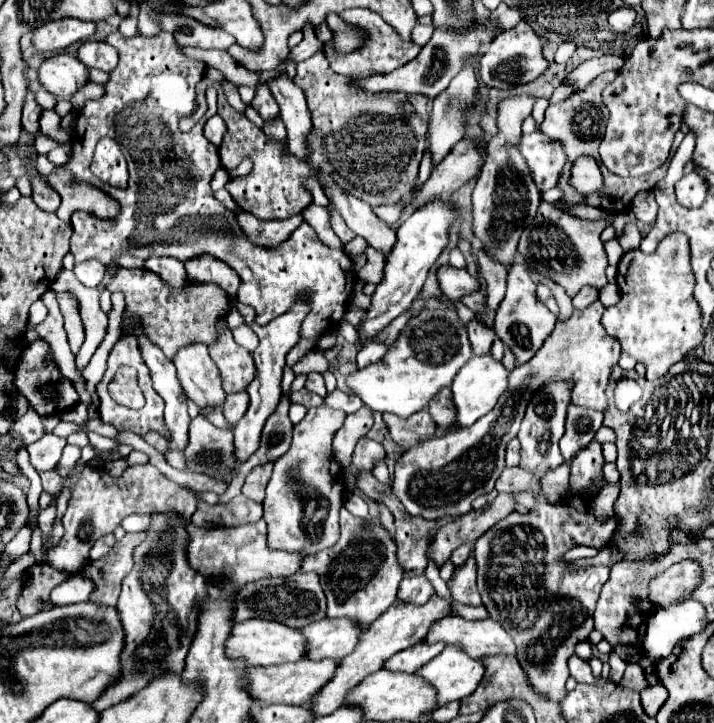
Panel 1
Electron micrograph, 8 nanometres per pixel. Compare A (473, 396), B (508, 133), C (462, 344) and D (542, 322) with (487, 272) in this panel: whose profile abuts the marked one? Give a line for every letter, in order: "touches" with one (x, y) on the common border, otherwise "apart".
A: apart
B: touches (492, 258)
C: apart
D: touches (505, 290)

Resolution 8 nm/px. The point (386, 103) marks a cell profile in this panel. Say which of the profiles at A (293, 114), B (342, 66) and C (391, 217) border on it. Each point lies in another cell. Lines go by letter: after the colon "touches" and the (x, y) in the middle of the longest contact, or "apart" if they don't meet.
A: touches (310, 113)
B: touches (333, 69)
C: touches (387, 204)

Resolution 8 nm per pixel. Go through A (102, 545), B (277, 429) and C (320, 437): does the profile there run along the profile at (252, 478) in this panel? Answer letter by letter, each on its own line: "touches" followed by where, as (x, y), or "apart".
A: apart
B: touches (250, 470)
C: touches (267, 483)

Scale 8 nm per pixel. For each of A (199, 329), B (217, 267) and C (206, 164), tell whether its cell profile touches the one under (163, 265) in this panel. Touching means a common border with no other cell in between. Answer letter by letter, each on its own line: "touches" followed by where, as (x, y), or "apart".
A: touches (164, 279)
B: touches (186, 271)
C: touches (174, 257)

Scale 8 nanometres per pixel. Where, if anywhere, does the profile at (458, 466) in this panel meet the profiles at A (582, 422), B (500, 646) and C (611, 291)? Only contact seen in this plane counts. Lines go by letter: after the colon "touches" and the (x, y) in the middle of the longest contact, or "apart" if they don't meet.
A: touches (587, 407)
B: apart
C: touches (602, 303)

